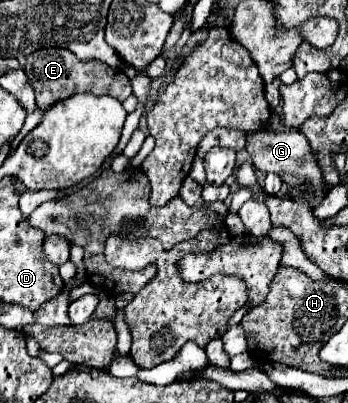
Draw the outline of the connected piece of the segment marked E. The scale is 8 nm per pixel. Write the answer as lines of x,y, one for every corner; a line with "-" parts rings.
40,49
40,51
34,51
32,55
28,55
24,71
28,75
30,85
36,91
36,105
40,109
48,109
56,101
68,99
68,97
72,97
76,93
110,95
110,97
114,97
118,101
124,101
126,97
132,95
130,79
120,69
112,69
106,63
98,61
98,59
80,61
68,49

